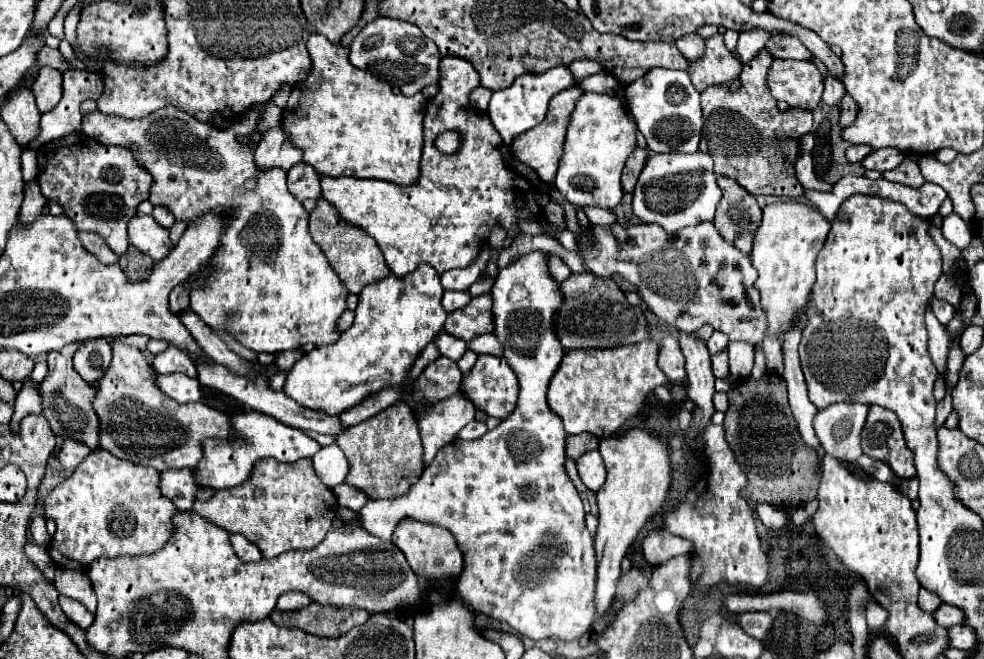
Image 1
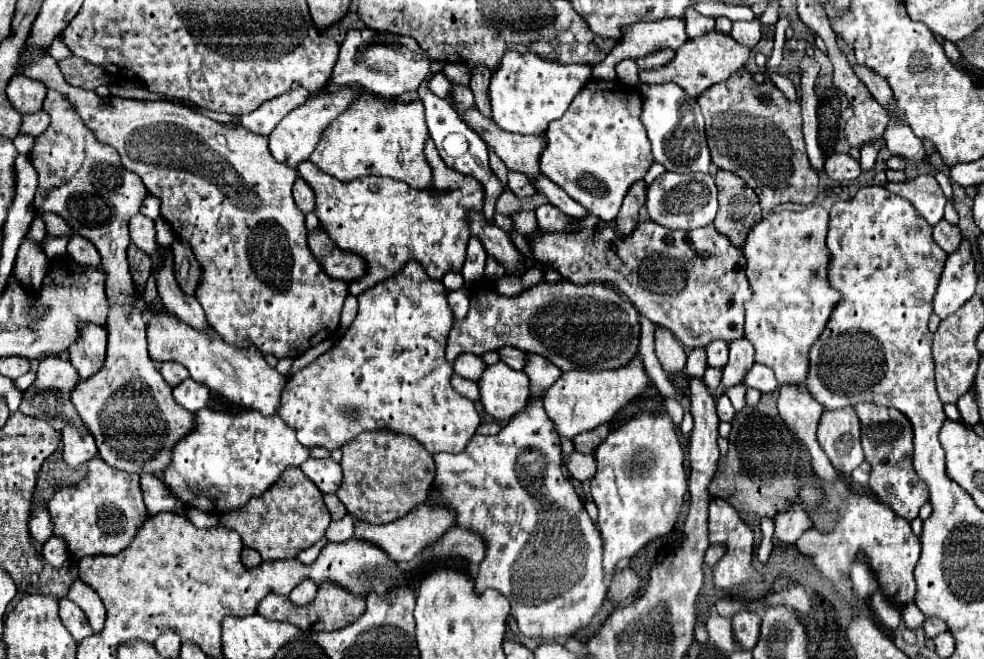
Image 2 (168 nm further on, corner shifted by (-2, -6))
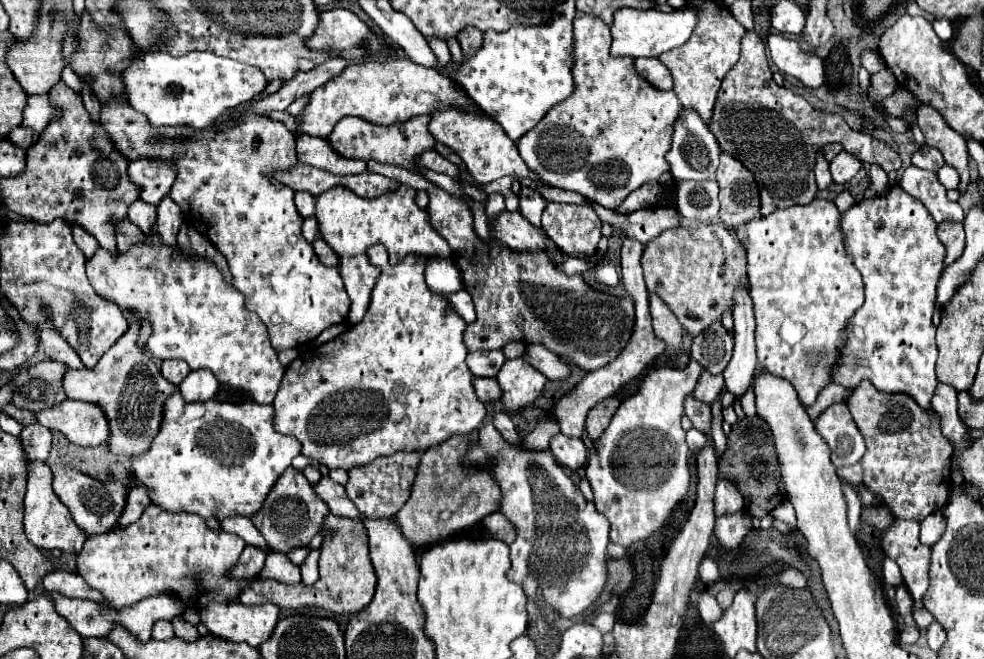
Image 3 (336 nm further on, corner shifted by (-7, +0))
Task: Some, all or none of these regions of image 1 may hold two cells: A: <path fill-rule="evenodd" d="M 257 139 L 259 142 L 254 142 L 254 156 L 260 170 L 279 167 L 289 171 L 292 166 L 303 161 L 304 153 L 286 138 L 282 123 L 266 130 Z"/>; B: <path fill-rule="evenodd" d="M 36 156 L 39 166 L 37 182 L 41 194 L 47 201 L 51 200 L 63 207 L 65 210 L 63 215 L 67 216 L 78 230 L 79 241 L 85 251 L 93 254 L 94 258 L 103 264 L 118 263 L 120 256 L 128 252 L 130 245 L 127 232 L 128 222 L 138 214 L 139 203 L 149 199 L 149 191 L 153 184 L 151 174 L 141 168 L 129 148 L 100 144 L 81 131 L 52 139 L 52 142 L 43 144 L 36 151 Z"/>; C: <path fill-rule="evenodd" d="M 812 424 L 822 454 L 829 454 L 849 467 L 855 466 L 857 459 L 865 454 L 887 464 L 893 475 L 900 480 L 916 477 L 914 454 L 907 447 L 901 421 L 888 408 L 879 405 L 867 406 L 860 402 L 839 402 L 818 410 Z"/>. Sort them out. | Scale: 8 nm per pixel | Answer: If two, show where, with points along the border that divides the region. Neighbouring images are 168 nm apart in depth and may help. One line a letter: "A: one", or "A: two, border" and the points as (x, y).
A: one
B: two, border (78, 231), (83, 230), (96, 233), (119, 257)
C: two, border (869, 406), (860, 431), (859, 443), (863, 453)

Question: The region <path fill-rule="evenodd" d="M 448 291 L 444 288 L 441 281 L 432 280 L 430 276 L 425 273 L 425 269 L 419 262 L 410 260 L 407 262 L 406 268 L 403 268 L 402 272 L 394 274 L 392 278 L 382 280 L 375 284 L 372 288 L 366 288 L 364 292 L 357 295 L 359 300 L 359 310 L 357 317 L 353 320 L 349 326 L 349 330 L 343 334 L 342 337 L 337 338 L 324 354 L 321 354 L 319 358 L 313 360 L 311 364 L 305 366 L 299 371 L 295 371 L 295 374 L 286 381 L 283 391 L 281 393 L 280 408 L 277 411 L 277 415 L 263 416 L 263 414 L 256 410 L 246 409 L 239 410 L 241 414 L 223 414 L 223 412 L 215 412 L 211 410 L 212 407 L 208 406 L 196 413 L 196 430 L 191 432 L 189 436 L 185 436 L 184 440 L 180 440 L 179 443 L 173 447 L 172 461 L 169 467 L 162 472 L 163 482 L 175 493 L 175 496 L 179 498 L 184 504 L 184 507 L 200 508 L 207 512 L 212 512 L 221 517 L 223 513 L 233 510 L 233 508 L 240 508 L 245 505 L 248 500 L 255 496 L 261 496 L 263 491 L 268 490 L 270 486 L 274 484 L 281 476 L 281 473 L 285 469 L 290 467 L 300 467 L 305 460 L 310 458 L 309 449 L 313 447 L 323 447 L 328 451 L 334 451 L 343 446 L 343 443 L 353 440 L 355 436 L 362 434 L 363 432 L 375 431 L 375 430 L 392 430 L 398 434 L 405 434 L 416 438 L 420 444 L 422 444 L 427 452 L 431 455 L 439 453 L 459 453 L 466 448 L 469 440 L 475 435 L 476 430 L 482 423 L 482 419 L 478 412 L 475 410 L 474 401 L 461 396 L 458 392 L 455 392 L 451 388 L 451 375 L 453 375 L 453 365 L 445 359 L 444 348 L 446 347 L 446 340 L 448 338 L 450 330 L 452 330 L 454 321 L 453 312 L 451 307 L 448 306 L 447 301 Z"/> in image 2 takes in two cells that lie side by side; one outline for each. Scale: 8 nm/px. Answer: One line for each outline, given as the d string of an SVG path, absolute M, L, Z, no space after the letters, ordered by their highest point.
M410 260L407 262L406 268L403 268L402 272L394 274L392 278L382 280L375 284L372 288L366 288L364 292L357 295L359 300L359 310L357 317L353 320L349 326L349 330L343 334L342 337L337 338L324 354L321 354L319 358L313 360L311 364L305 366L299 371L295 371L295 374L286 381L283 391L281 393L280 408L277 411L277 415L280 416L287 426L296 430L297 440L305 448L311 449L313 447L323 447L328 451L334 451L343 446L343 443L353 440L355 436L362 434L363 432L375 431L375 430L392 430L398 434L405 434L416 438L420 444L422 444L427 452L431 455L439 453L459 453L466 448L469 440L475 435L476 430L482 423L482 419L478 412L475 410L474 401L461 396L458 392L455 392L451 388L451 375L453 375L453 365L445 359L444 348L446 347L446 340L448 338L450 330L452 330L454 321L453 312L451 307L448 306L447 301L448 291L444 288L441 281L432 280L430 276L425 273L425 269L419 262Z
M208 406L196 413L196 430L175 444L171 464L161 475L184 507L200 508L221 517L223 513L245 505L251 498L261 496L285 469L300 467L310 458L309 449L297 440L296 430L287 426L278 415L263 416L251 409L241 409L241 414L223 414L211 409Z

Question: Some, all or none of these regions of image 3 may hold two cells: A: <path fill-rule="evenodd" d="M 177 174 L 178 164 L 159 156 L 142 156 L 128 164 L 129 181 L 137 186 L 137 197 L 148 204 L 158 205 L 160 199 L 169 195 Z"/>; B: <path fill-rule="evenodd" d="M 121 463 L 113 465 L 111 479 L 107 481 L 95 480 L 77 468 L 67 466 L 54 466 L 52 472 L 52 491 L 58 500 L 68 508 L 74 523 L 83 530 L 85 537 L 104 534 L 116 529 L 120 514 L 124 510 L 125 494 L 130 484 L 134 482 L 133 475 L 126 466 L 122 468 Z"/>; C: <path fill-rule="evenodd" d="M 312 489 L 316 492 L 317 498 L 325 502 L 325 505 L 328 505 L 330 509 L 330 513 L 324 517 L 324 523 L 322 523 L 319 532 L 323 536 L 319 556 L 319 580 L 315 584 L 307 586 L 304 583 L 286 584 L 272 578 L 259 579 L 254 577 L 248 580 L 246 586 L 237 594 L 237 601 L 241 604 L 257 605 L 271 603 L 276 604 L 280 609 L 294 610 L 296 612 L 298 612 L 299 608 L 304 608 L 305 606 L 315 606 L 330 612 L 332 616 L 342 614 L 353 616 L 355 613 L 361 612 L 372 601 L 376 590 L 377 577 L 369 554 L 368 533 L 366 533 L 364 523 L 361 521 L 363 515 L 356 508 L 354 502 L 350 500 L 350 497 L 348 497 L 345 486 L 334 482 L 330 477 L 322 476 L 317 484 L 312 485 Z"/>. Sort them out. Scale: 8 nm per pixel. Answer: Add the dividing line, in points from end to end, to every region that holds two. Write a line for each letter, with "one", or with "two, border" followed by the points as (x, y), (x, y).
A: one
B: one
C: two, border (330, 513), (345, 517), (360, 520)

